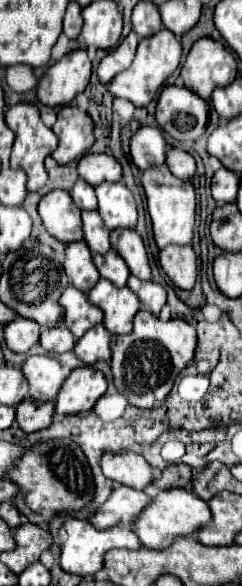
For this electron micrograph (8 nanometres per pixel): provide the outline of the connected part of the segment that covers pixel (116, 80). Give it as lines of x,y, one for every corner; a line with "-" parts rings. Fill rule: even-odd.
162,28
152,38
140,40
134,62
130,64
130,68
126,68
124,72
120,72
118,76
114,76
110,80
108,92
114,98
126,98
126,100
130,100
134,106
148,106
154,100
156,92
162,88
164,80
178,68
180,58
182,58
182,44
176,40
176,36
170,30

